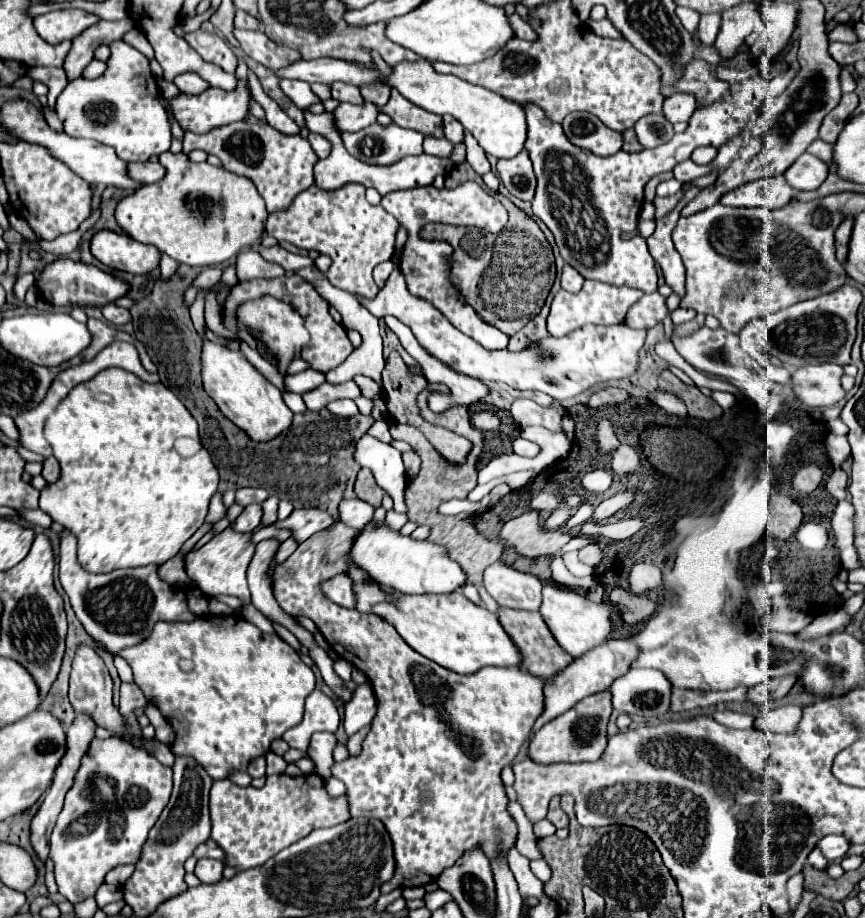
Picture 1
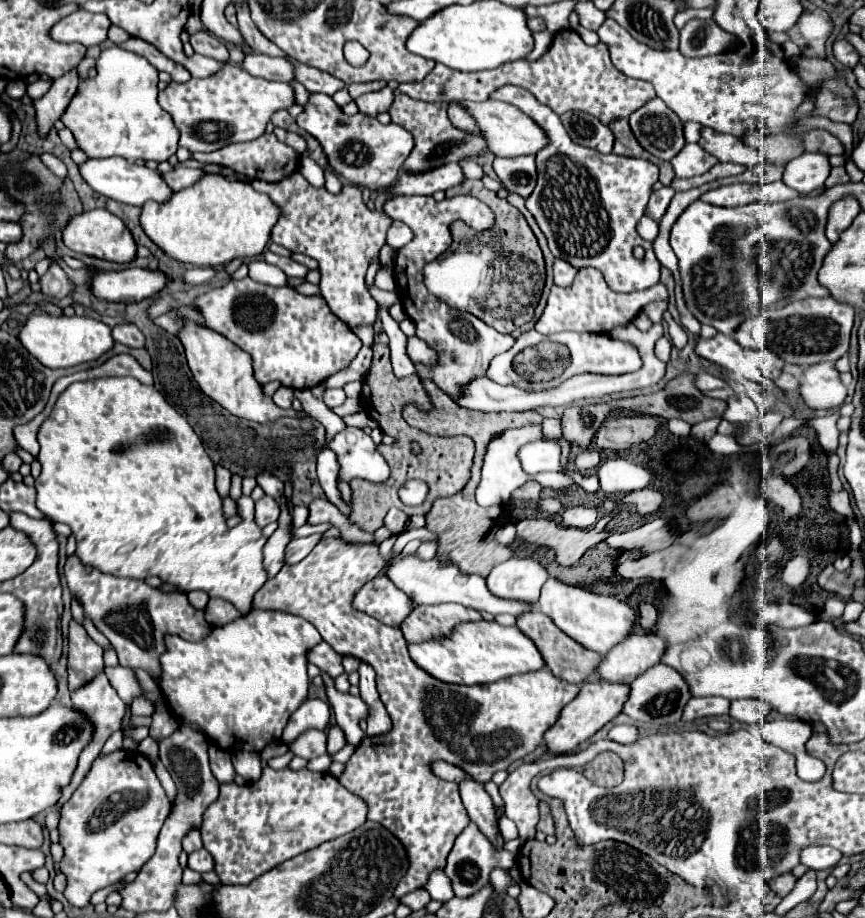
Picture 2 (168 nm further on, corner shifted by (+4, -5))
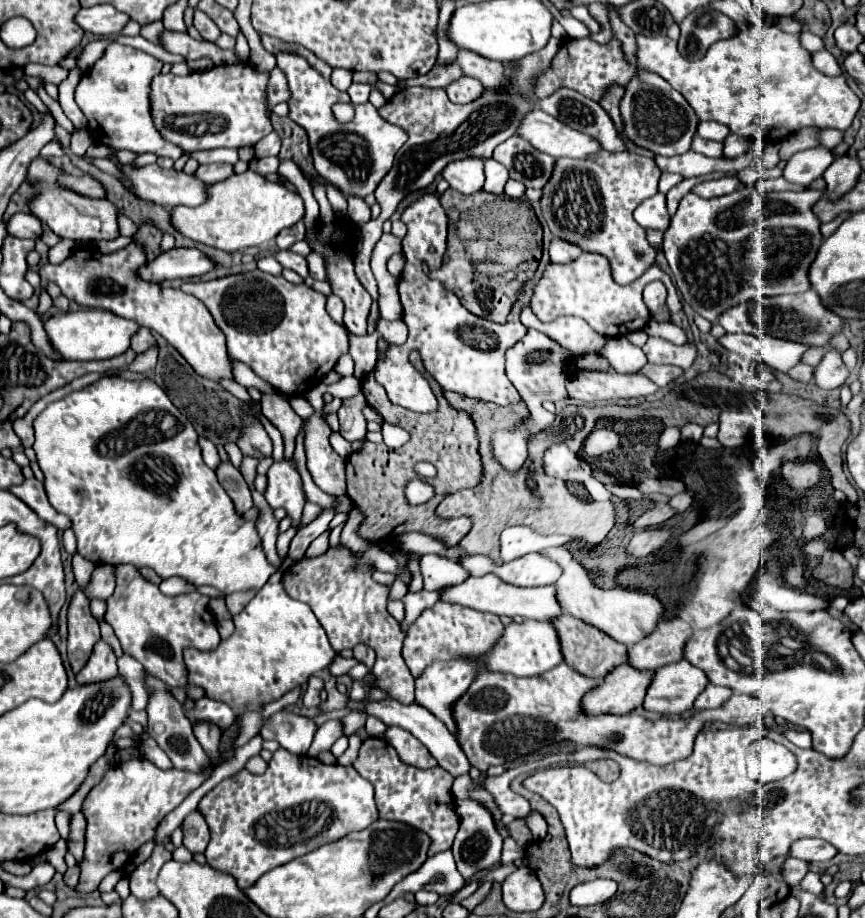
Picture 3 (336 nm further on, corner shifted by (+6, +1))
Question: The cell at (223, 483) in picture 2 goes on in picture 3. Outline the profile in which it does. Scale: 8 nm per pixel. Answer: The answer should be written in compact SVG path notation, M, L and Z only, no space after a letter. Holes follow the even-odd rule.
M201 438L201 440L199 440L199 446L201 446L201 452L203 452L203 460L205 460L205 464L207 464L209 468L217 470L217 466L221 464L221 458L219 458L219 452L217 452L215 444L209 442L207 438Z

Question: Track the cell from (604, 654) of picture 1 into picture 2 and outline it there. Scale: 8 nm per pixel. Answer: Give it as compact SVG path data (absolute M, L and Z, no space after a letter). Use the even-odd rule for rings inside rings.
M633 634L603 658L597 674L609 682L631 684L639 674L659 664L667 640L659 634Z

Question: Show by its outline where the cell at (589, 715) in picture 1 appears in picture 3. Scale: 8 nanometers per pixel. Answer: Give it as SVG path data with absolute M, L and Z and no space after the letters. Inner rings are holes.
M619 664L581 698L581 710L591 716L627 714L641 706L651 676L651 670L635 670L629 664Z

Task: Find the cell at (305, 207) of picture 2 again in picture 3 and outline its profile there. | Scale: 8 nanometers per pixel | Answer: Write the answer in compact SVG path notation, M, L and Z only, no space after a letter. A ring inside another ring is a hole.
M337 218L335 220L335 232L325 240L325 242L319 242L319 232L321 228L319 226L313 226L307 230L305 234L305 242L311 246L313 252L321 254L325 258L325 270L327 270L327 282L329 286L333 288L333 294L337 294L343 304L345 304L345 316L343 316L343 322L347 326L347 330L351 334L367 334L367 318L369 318L369 310L371 310L371 296L369 292L361 286L361 282L357 280L355 276L355 260L353 260L353 240L357 238L357 226L353 226L347 218Z

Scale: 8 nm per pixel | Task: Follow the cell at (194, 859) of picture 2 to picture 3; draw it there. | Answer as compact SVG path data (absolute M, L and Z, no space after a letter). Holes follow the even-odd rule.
M195 810L183 820L183 846L191 854L203 854L209 844L209 828L203 816Z

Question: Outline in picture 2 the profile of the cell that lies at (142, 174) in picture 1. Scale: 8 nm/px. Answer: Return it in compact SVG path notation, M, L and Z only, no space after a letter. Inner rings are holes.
M187 162L187 164L177 164L171 172L163 174L163 178L167 178L167 184L169 184L175 192L179 192L179 190L183 190L183 188L189 188L189 186L197 184L205 174L209 174L209 172L201 170L197 164L193 166L191 162Z

